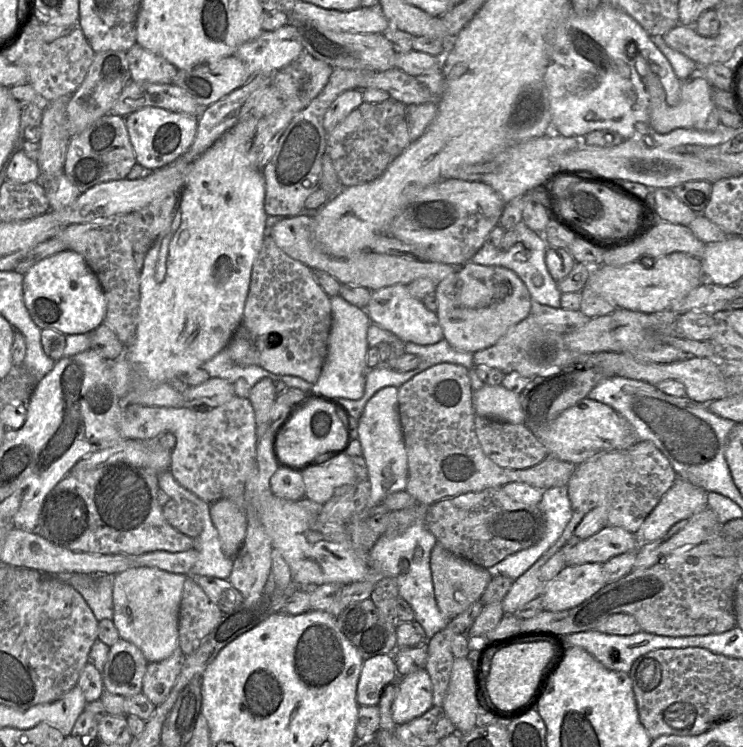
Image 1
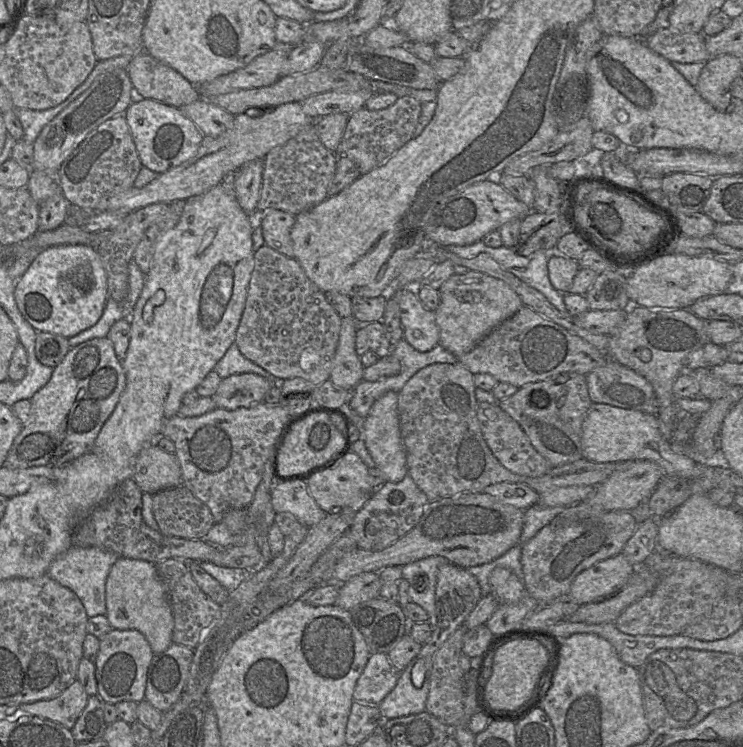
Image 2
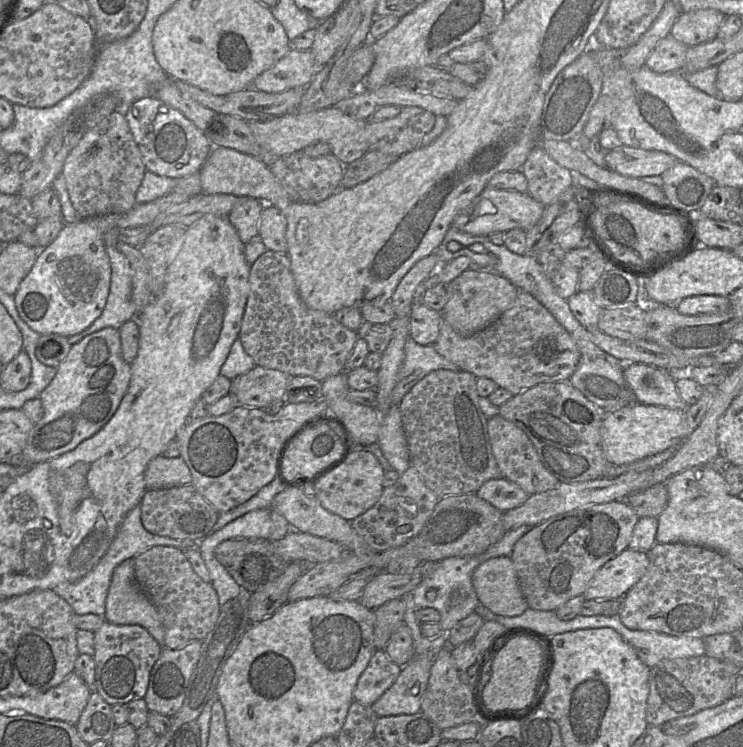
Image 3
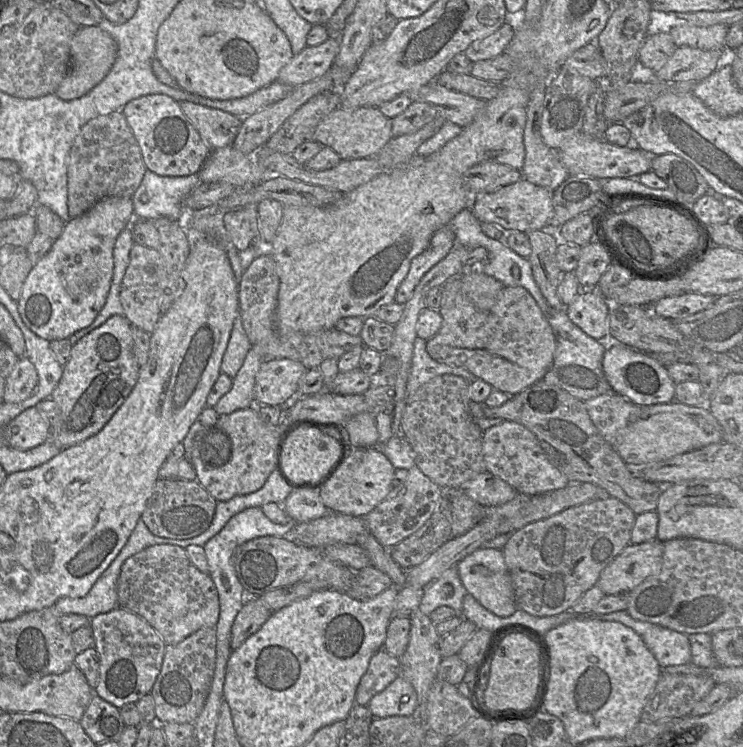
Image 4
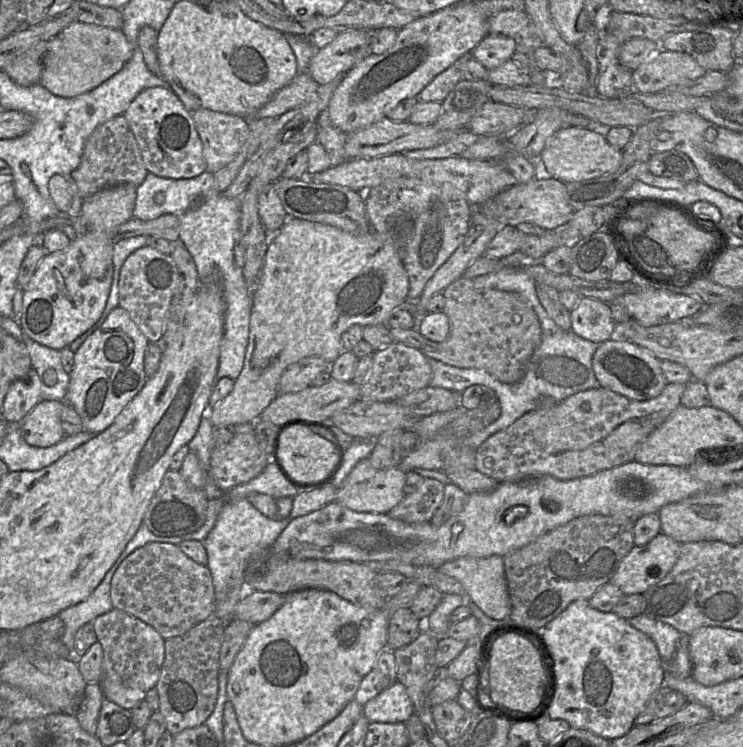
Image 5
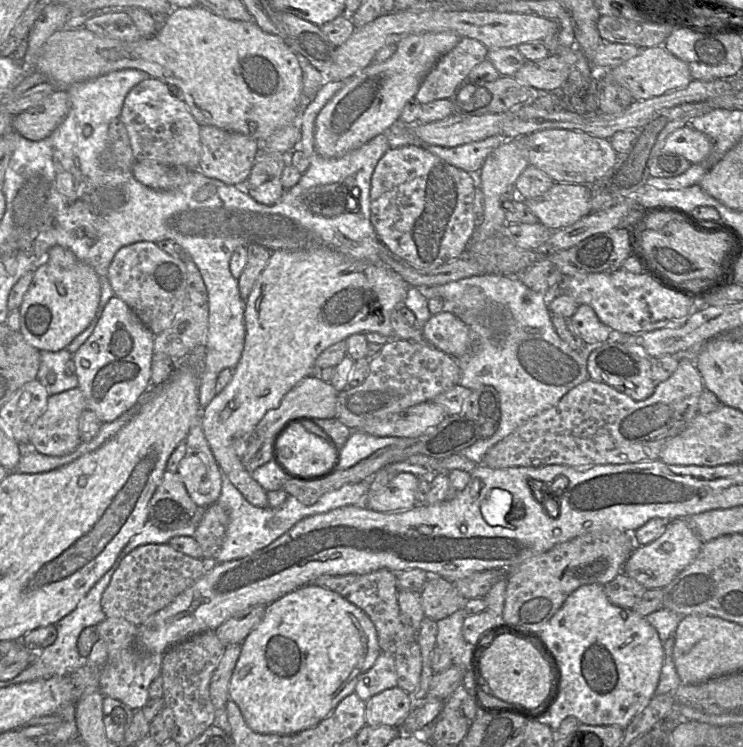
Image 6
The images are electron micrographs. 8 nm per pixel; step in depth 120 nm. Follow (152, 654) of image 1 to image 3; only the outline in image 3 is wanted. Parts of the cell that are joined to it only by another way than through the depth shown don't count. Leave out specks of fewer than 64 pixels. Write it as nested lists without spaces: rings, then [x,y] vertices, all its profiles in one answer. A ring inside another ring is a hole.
[[[134,558],[120,563],[114,570],[106,598],[104,619],[115,625],[139,625],[145,628],[164,647],[165,630],[161,617],[147,595],[139,587],[135,577]]]

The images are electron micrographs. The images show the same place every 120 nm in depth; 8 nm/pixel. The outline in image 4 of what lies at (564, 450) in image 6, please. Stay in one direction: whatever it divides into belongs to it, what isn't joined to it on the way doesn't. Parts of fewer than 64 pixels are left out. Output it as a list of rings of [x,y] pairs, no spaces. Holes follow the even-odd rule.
[[[616,393],[586,400],[585,407],[594,426],[613,448],[618,434],[640,416],[642,409]],[[504,420],[487,429],[482,438],[486,471],[500,477],[523,495],[538,495],[565,487],[569,480],[544,454],[535,435],[523,425]]]

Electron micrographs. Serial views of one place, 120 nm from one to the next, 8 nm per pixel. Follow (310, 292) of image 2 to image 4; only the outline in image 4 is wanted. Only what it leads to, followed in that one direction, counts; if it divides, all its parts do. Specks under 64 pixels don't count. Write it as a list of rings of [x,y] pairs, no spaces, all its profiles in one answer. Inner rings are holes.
[[[265,247],[244,271],[238,286],[239,314],[243,328],[251,347],[260,355],[262,362],[288,358],[299,361],[310,370],[318,368],[325,359],[338,360],[353,348],[364,347],[359,335],[353,336],[335,327],[315,332],[279,333],[274,323],[278,290],[276,264]]]

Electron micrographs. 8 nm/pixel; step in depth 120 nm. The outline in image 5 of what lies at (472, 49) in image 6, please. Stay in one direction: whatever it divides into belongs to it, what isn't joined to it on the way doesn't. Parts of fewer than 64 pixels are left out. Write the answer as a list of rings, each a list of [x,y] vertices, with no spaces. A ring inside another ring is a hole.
[[[471,52],[462,55],[451,66],[439,73],[427,86],[416,96],[417,102],[442,103],[453,87],[462,79],[465,65]]]

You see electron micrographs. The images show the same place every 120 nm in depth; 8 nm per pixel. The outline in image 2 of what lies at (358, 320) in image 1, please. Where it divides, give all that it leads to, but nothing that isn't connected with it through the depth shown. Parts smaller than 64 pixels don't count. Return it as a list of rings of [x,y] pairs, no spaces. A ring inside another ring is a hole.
[[[353,316],[341,319],[338,345],[329,380],[353,390],[363,380],[363,365],[355,350],[356,332],[360,325]]]

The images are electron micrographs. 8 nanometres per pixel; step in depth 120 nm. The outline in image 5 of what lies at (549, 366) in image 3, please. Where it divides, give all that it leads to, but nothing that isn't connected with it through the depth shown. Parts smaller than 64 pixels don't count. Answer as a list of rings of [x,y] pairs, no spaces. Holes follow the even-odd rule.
[[[463,276],[453,281],[442,294],[443,312],[450,325],[444,341],[428,340],[416,328],[390,328],[393,342],[415,348],[427,358],[450,366],[482,369],[502,383],[518,383],[526,363],[541,342],[540,322],[526,298],[516,292],[478,288],[472,279]]]

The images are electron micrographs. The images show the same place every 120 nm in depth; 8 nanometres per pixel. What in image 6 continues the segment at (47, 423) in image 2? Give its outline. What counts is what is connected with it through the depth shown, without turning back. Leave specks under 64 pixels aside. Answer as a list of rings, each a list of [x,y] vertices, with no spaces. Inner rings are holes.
[[[114,295],[93,333],[73,354],[78,388],[85,397],[86,409],[93,411],[102,423],[117,419],[146,396],[151,387],[154,338],[133,310]]]

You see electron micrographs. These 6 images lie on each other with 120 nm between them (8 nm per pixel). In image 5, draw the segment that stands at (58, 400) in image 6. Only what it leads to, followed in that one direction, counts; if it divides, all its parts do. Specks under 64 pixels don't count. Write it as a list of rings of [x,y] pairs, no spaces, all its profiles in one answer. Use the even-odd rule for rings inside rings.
[[[40,401],[20,422],[21,434],[27,444],[35,447],[50,447],[65,436],[60,415],[62,401]]]

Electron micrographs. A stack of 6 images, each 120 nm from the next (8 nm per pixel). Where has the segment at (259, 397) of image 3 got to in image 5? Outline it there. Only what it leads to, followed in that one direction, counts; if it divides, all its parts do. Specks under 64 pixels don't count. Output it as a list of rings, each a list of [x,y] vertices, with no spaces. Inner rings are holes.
[[[306,357],[289,365],[280,377],[279,394],[295,393],[305,389],[318,374],[329,371],[330,365],[331,363],[321,357]]]

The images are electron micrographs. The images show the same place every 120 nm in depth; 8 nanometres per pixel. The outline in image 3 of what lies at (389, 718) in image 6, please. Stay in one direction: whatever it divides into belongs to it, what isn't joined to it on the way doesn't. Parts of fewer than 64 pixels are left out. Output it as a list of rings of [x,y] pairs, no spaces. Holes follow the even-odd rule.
[[[416,656],[402,667],[396,681],[371,706],[378,717],[420,712],[432,665],[426,656]]]

